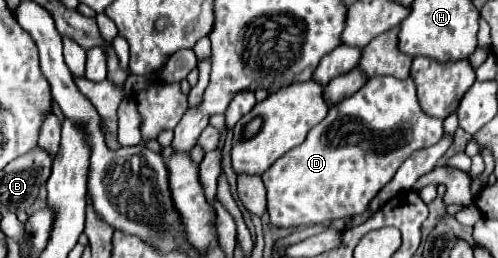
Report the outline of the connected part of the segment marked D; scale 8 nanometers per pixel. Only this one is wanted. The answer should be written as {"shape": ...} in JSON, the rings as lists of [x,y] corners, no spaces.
{"shape":[[[371,77],[355,95],[333,105],[327,117],[309,131],[307,139],[295,147],[295,151],[283,155],[283,159],[263,173],[271,225],[281,229],[307,227],[363,213],[369,201],[393,179],[395,171],[413,151],[431,147],[441,137],[443,121],[429,117],[419,109],[411,79],[399,81],[395,77]]]}

